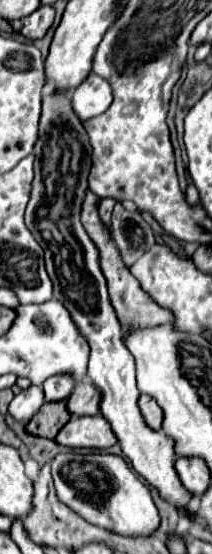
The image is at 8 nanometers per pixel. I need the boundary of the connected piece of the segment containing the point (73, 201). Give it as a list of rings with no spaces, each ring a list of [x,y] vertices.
[[[53,89],[45,93],[39,119],[39,139],[33,147],[35,179],[31,201],[25,209],[25,225],[43,247],[45,269],[53,281],[53,297],[67,307],[79,333],[91,347],[87,377],[101,391],[101,415],[109,421],[123,455],[139,475],[159,489],[165,501],[189,509],[191,495],[181,485],[173,467],[173,443],[169,443],[163,433],[155,433],[145,427],[145,421],[141,419],[141,411],[137,407],[139,391],[135,385],[135,359],[125,347],[121,323],[109,301],[107,281],[99,269],[99,251],[79,219],[91,171],[91,151],[89,135],[71,105],[71,91]]]

